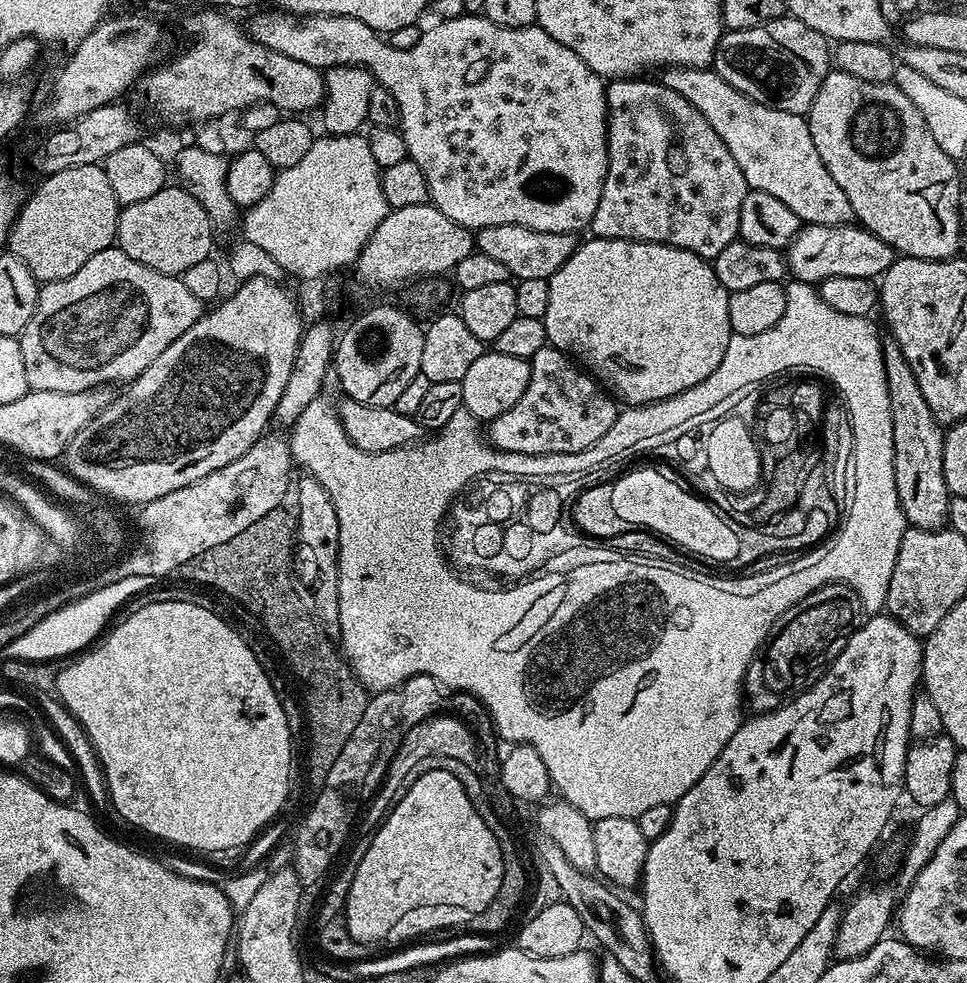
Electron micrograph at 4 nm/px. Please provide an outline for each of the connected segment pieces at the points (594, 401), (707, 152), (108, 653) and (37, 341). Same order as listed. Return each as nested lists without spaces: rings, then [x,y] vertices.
[[[546,346],[530,363],[532,373],[526,394],[506,414],[487,425],[487,439],[498,450],[514,454],[574,454],[594,446],[614,426],[617,401],[569,353]]]
[[[625,78],[611,81],[607,85],[608,169],[606,178],[602,182],[602,198],[598,198],[598,210],[594,210],[594,218],[590,225],[591,235],[601,240],[645,240],[655,244],[669,244],[675,248],[690,250],[701,256],[702,259],[711,262],[716,259],[718,254],[722,254],[722,250],[726,250],[726,246],[733,244],[740,235],[738,216],[742,214],[742,200],[750,191],[748,183],[738,162],[734,162],[734,154],[730,154],[730,150],[726,150],[726,142],[722,142],[722,138],[718,138],[718,134],[714,134],[714,126],[710,126],[710,122],[706,122],[706,118],[702,118],[702,114],[698,110],[694,110],[694,106],[690,106],[690,102],[686,102],[686,98],[682,98],[682,94],[670,90],[655,79],[652,79],[653,81],[648,79],[652,78]]]
[[[160,600],[157,604],[148,604],[130,613],[114,628],[95,646],[68,662],[73,664],[64,664],[56,675],[54,685],[54,692],[60,695],[59,703],[76,717],[93,744],[103,768],[111,807],[116,807],[117,814],[126,823],[152,836],[161,836],[172,844],[181,844],[184,848],[224,852],[234,847],[236,840],[252,840],[254,834],[281,815],[284,791],[292,784],[294,757],[288,752],[288,740],[294,736],[294,729],[290,718],[281,716],[279,696],[274,687],[270,686],[270,678],[251,652],[247,639],[243,635],[240,637],[222,617],[215,616],[210,609],[200,604],[191,604],[188,600]]]
[[[119,246],[107,248],[94,254],[94,258],[90,258],[90,262],[82,266],[82,270],[70,274],[70,278],[55,280],[40,288],[40,297],[36,300],[34,314],[19,337],[22,358],[26,362],[26,382],[33,392],[82,392],[101,386],[116,386],[119,380],[131,382],[138,374],[142,374],[142,370],[146,370],[146,366],[150,366],[150,362],[154,362],[154,358],[158,358],[158,354],[162,354],[162,350],[166,350],[166,346],[170,346],[170,342],[174,342],[174,338],[178,338],[178,334],[190,330],[190,326],[194,326],[194,322],[198,322],[198,318],[203,316],[205,311],[205,305],[198,298],[194,298],[190,290],[186,290],[181,277],[150,270],[150,266],[142,266],[142,262],[134,262],[134,258],[130,258],[130,254],[126,254]]]

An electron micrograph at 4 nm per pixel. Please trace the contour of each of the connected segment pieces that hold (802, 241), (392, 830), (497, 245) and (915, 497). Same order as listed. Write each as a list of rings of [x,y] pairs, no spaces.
[[[856,222],[838,226],[804,224],[786,249],[789,273],[813,286],[819,286],[830,278],[880,278],[897,258],[897,252],[889,244]]]
[[[446,770],[424,772],[410,785],[401,800],[393,807],[392,812],[372,837],[369,849],[362,857],[362,862],[357,864],[353,885],[350,886],[349,896],[342,909],[342,921],[348,927],[350,938],[357,940],[358,943],[384,946],[384,936],[400,936],[400,924],[396,924],[396,920],[400,920],[400,912],[404,912],[404,908],[413,908],[416,904],[464,904],[464,908],[485,908],[490,906],[490,902],[494,902],[494,894],[498,894],[498,886],[502,886],[503,873],[504,863],[502,862],[500,843],[494,838],[490,826],[486,826],[486,822],[482,822],[482,814],[478,814],[478,810],[474,810],[462,782],[458,782],[458,778],[454,778],[454,774],[450,774]]]
[[[517,224],[486,226],[475,229],[474,232],[475,251],[502,262],[502,266],[506,266],[509,277],[516,280],[526,278],[547,280],[562,267],[566,258],[570,258],[570,254],[574,254],[577,243],[577,237],[570,232],[539,232]]]
[[[891,338],[883,341],[886,386],[890,394],[890,418],[894,426],[894,486],[898,486],[898,502],[909,525],[922,530],[943,528],[948,522],[950,493],[942,474],[942,446],[945,429],[934,418],[910,362]]]

